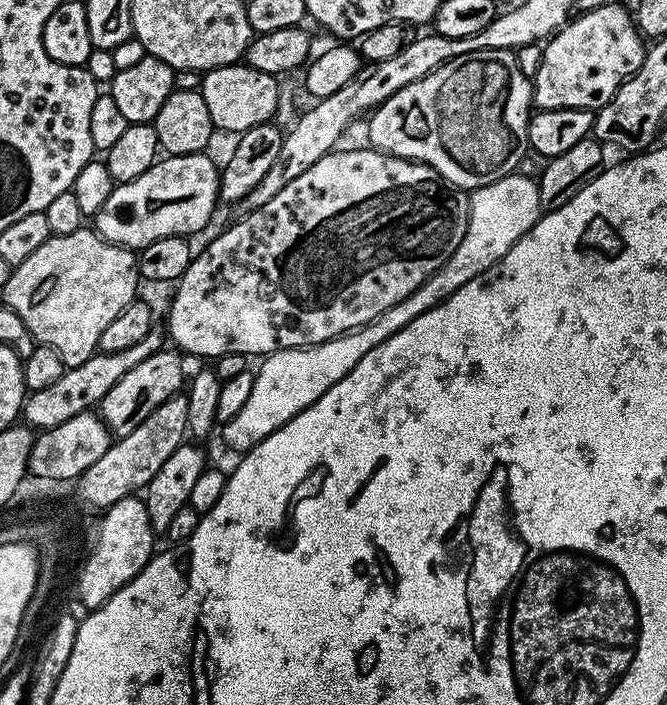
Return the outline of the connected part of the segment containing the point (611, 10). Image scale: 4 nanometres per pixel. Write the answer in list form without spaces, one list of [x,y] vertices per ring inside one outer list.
[[[605,2],[589,12],[582,12],[574,20],[569,20],[566,27],[560,29],[543,45],[542,62],[538,74],[532,80],[532,99],[540,110],[562,110],[563,108],[587,108],[598,110],[626,83],[642,66],[646,51],[645,37],[640,35],[639,28],[631,11],[620,4]]]

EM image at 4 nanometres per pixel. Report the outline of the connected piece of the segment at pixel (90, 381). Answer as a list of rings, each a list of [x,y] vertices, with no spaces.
[[[153,330],[142,338],[142,342],[137,342],[135,346],[130,346],[130,350],[118,350],[117,352],[97,351],[96,355],[82,362],[82,366],[65,368],[62,378],[54,382],[54,386],[46,386],[46,390],[38,390],[31,393],[24,401],[22,409],[22,420],[27,427],[33,430],[43,430],[62,426],[62,422],[70,422],[78,414],[95,409],[110,390],[114,390],[114,385],[126,375],[129,370],[134,370],[138,362],[146,362],[154,353],[161,351],[165,347],[166,336],[163,331]]]

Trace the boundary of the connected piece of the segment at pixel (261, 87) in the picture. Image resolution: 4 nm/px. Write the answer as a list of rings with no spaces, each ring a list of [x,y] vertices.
[[[241,62],[203,73],[198,91],[210,109],[213,129],[239,134],[259,124],[267,124],[275,117],[280,83],[277,77]]]

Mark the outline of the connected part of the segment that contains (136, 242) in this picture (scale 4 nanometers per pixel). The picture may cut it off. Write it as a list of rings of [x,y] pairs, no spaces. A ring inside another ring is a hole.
[[[204,152],[165,155],[146,174],[113,187],[106,206],[96,212],[95,231],[111,244],[133,250],[150,246],[158,238],[191,237],[191,232],[202,231],[212,220],[212,211],[220,200],[220,174],[218,164]]]

